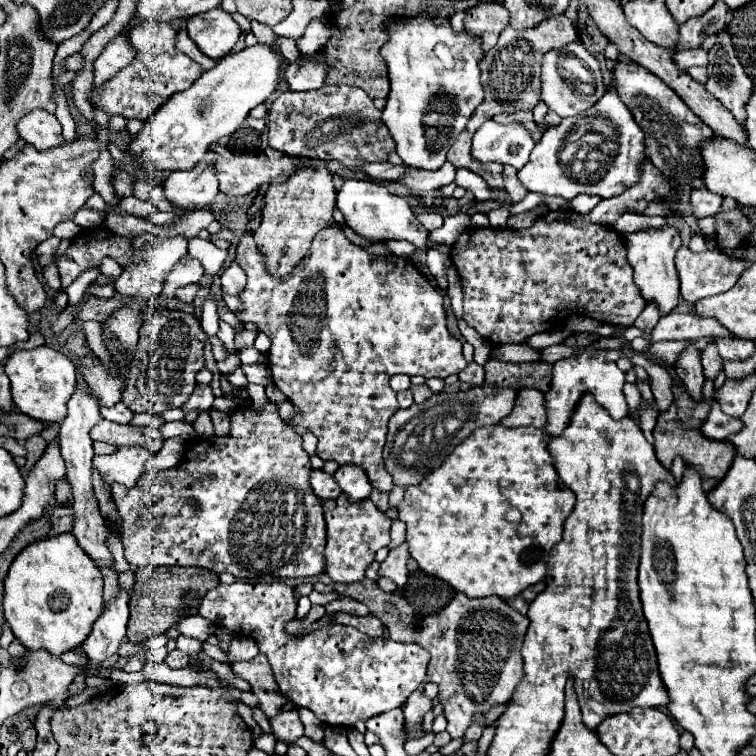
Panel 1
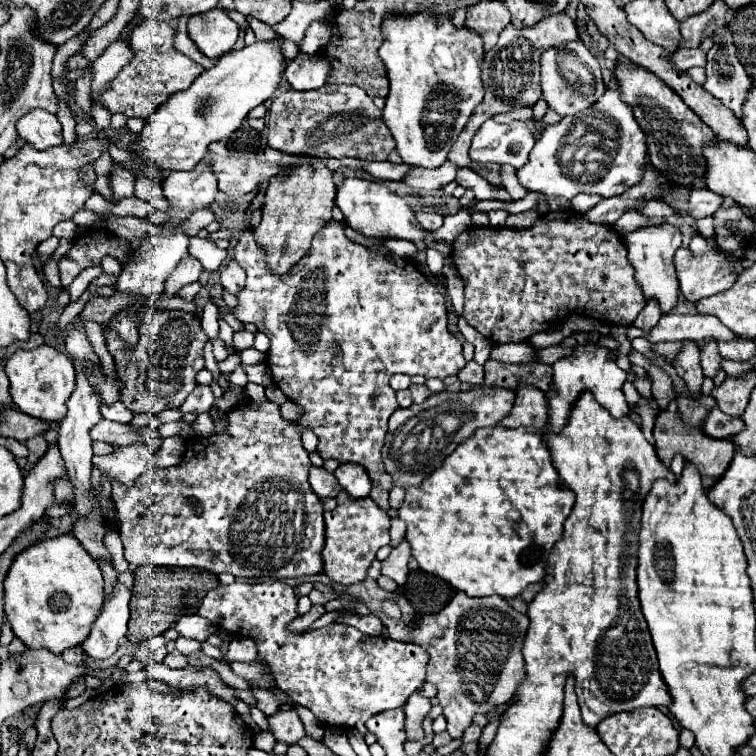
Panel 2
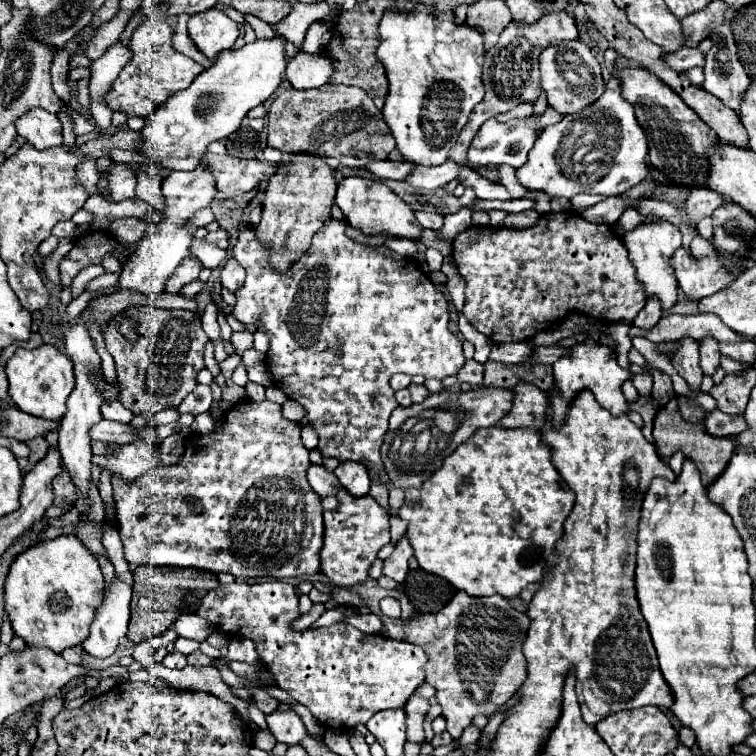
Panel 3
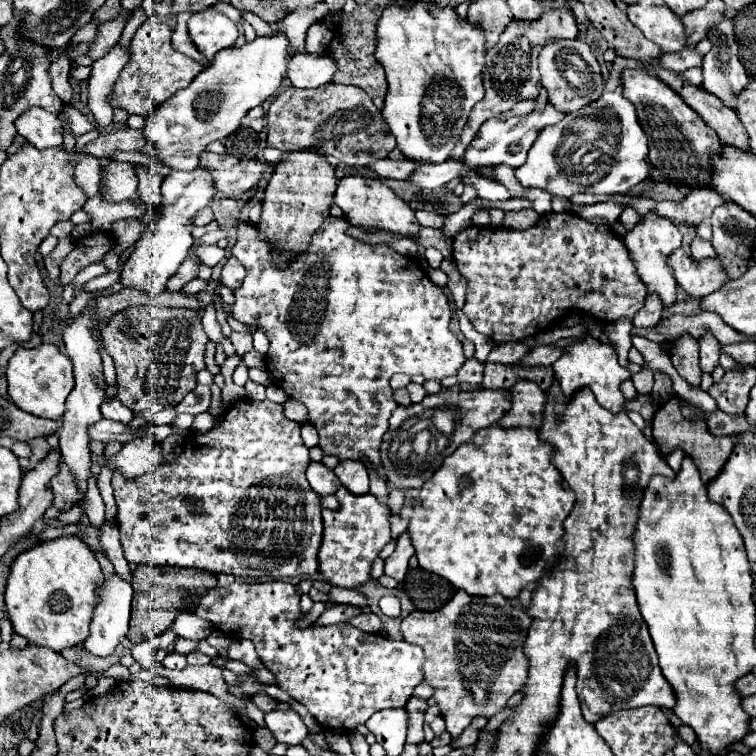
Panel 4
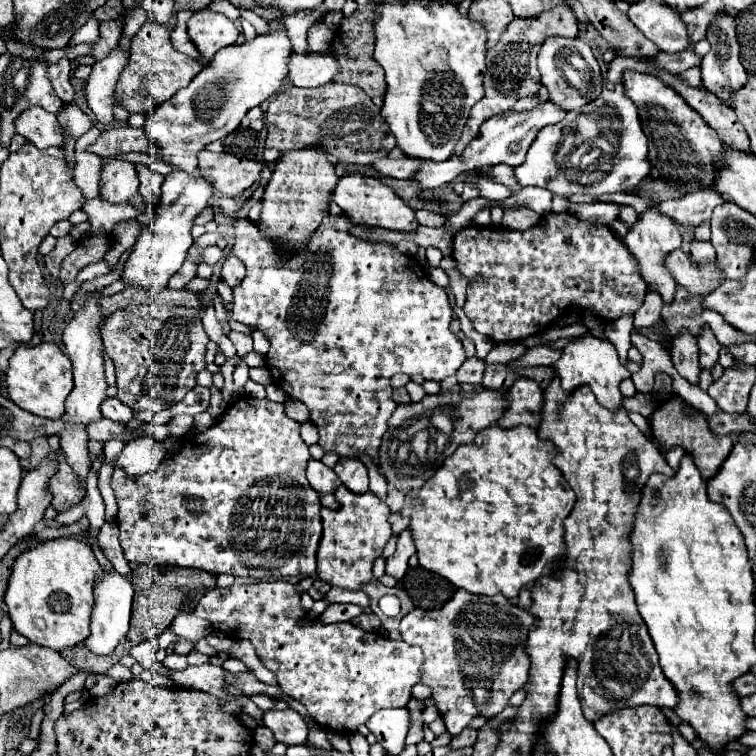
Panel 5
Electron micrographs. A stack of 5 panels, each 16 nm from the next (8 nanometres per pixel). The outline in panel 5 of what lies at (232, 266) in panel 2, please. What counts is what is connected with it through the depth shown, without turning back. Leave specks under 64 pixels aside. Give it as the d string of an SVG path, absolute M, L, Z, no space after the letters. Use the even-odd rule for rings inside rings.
M230 252L222 266L222 280L226 280L228 286L234 288L240 282L240 278L244 278L244 272L246 272L246 268L244 268L242 260L234 252Z

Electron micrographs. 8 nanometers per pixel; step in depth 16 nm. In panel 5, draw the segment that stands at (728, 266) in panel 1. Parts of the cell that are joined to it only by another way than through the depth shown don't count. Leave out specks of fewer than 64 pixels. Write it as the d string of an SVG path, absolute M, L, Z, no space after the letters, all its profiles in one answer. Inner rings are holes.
M672 250L664 258L664 266L672 274L674 282L684 286L690 294L710 294L724 278L716 272L716 264L696 266L688 262L688 254L682 250Z

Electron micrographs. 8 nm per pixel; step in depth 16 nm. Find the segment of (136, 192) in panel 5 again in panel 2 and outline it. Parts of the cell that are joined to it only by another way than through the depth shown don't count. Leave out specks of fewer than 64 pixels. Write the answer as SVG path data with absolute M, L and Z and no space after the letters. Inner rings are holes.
M114 164L108 180L110 180L110 190L112 190L112 200L120 202L120 200L124 200L128 196L134 196L136 178L134 178L134 174L126 166Z

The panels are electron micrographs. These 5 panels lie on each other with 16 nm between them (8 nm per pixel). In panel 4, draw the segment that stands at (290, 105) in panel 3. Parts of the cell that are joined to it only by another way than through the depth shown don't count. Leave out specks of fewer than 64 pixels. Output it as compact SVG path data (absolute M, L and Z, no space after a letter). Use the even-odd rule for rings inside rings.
M328 82L320 88L286 88L280 92L266 112L268 122L268 148L282 152L290 150L320 150L340 158L348 166L368 166L378 158L386 158L396 146L388 124L380 116L370 96L358 86Z

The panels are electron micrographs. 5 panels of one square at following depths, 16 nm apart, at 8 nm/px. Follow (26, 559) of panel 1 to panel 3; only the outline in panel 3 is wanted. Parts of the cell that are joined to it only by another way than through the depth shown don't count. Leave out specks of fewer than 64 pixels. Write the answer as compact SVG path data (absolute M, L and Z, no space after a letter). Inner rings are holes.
M58 536L54 540L38 542L36 546L24 550L10 566L10 574L6 578L6 614L18 636L22 636L28 646L46 646L54 652L62 652L64 648L72 648L82 644L88 638L88 628L94 618L94 608L100 604L100 588L104 576L100 572L98 560L94 554L84 548L84 544L76 536Z

